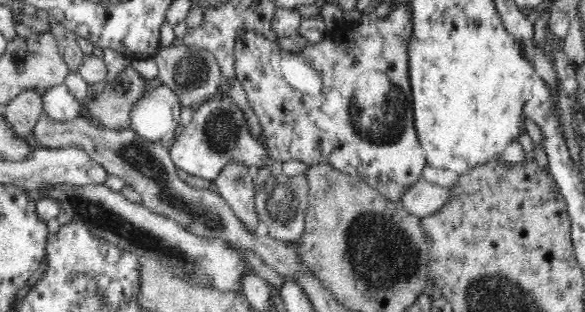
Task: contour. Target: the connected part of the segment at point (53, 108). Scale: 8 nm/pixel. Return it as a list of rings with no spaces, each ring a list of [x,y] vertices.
[[[65,83],[50,87],[42,96],[43,111],[56,121],[70,121],[84,113],[84,105],[79,99]]]

